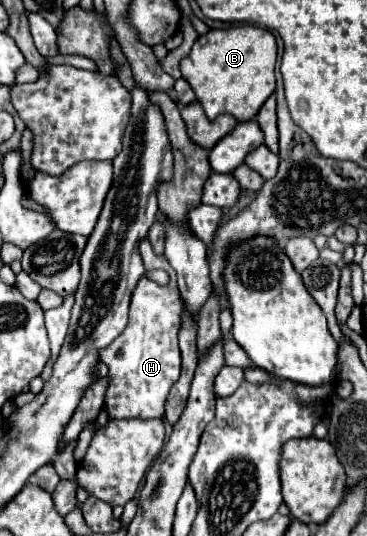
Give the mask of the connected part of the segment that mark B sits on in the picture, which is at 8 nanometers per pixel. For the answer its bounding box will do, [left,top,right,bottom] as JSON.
[180,25,276,121]

